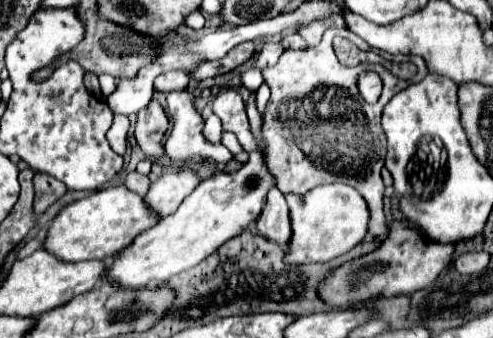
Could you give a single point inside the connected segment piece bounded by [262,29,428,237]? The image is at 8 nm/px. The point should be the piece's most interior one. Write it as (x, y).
(317, 131)

